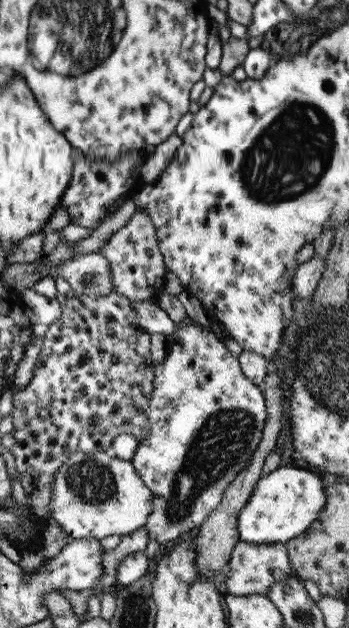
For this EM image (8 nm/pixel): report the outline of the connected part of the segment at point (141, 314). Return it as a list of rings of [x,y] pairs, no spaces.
[[[133,301],[133,313],[137,317],[142,332],[163,334],[167,341],[173,330],[177,328],[177,325],[158,305],[151,304],[149,301]]]

